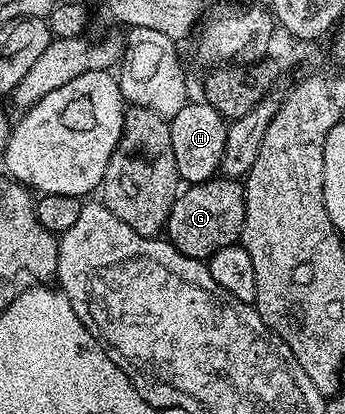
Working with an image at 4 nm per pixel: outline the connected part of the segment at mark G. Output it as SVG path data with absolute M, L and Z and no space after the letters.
M217 175L210 181L188 185L177 196L168 216L166 237L182 255L207 259L222 251L222 247L230 247L239 242L245 219L246 199L243 184L239 180Z

